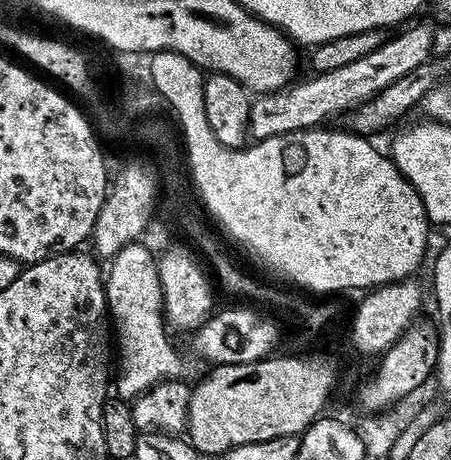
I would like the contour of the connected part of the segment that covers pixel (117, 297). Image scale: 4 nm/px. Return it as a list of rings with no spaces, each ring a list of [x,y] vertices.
[[[137,241],[126,245],[106,267],[106,294],[110,323],[114,328],[115,342],[118,344],[118,363],[120,359],[120,376],[117,379],[115,376],[114,391],[125,401],[135,399],[142,392],[148,391],[156,383],[163,383],[166,379],[187,380],[187,375],[192,375],[196,371],[190,360],[183,359],[172,348],[163,314],[157,308],[155,311],[144,303],[136,303],[136,295],[156,297],[160,294],[157,256],[151,255],[142,244],[143,242]]]

